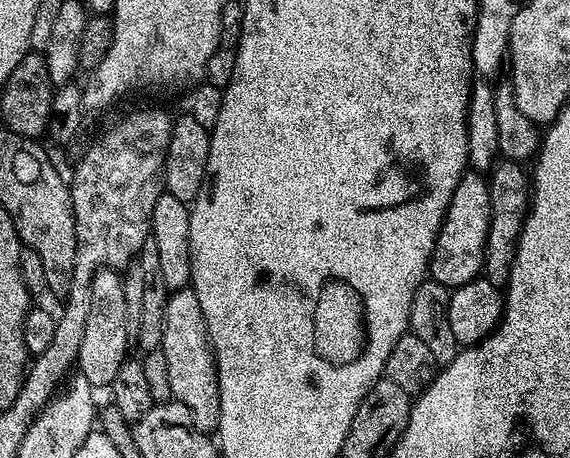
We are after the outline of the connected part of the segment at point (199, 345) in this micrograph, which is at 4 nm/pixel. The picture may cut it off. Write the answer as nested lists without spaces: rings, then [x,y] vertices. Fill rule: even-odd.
[[[191,287],[172,290],[165,299],[163,339],[160,351],[167,355],[167,375],[171,378],[172,400],[191,411],[191,419],[201,433],[212,434],[219,423],[219,383],[217,358],[209,344],[209,332],[199,307],[199,295]]]

